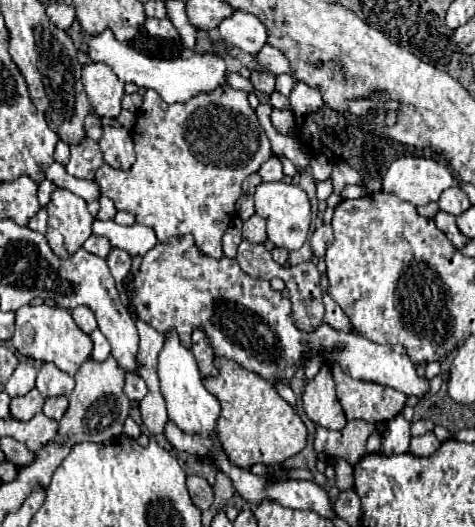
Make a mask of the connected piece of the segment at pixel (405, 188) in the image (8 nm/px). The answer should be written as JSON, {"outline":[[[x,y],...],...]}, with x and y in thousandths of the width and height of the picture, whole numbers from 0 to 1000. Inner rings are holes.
{"outline":[[[872,296],[829,304],[804,342],[808,364],[834,368],[872,391],[918,383],[926,364],[947,353],[956,353],[956,338],[943,315]]]}

